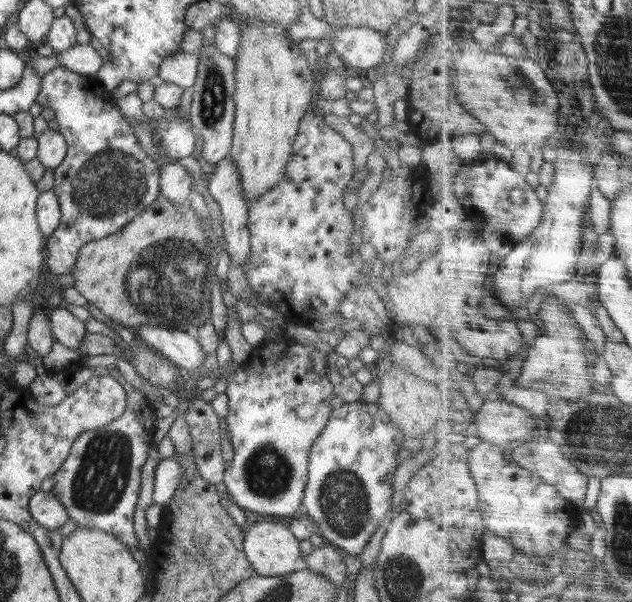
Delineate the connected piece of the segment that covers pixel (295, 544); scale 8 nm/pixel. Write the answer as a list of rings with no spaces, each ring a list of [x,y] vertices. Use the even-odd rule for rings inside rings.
[[[261,521],[250,526],[243,551],[258,575],[284,576],[301,566],[300,541],[280,523]]]

